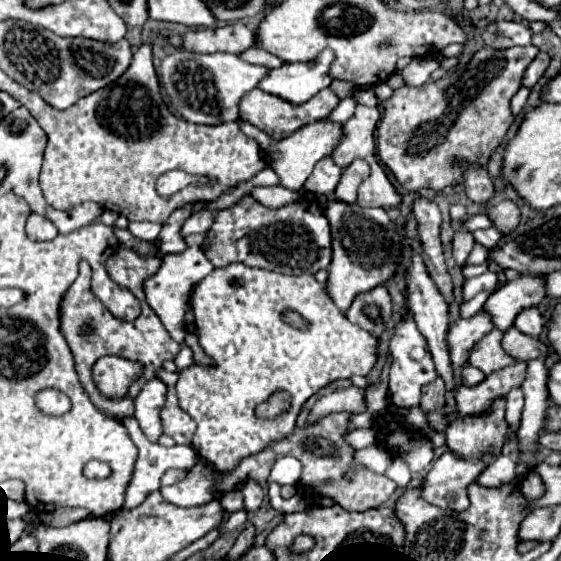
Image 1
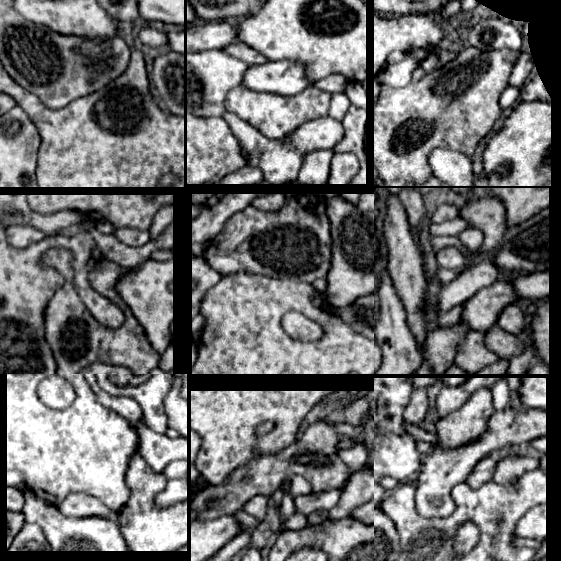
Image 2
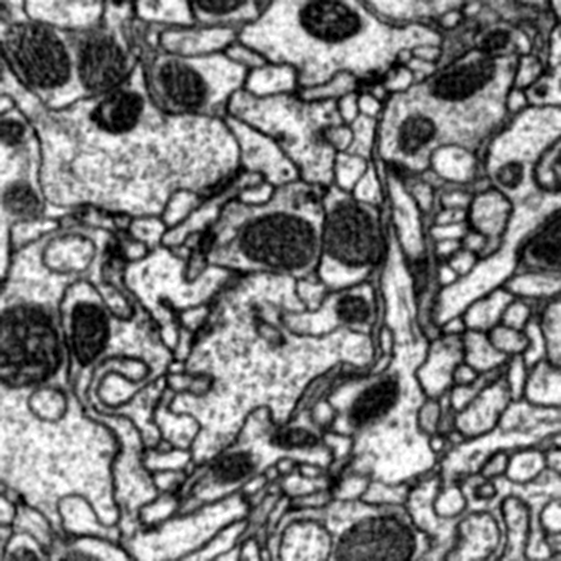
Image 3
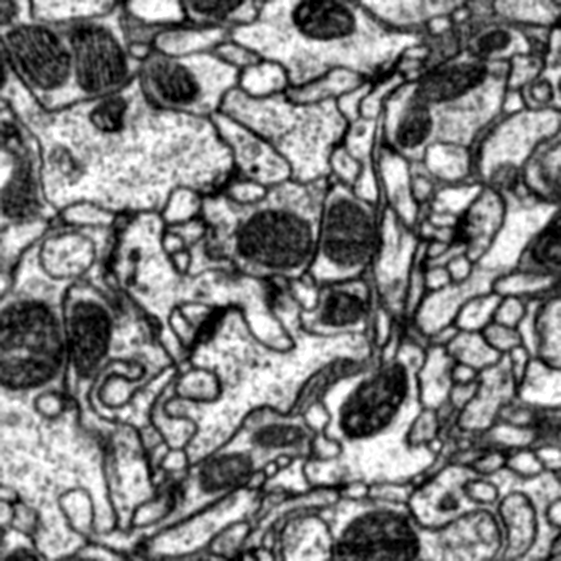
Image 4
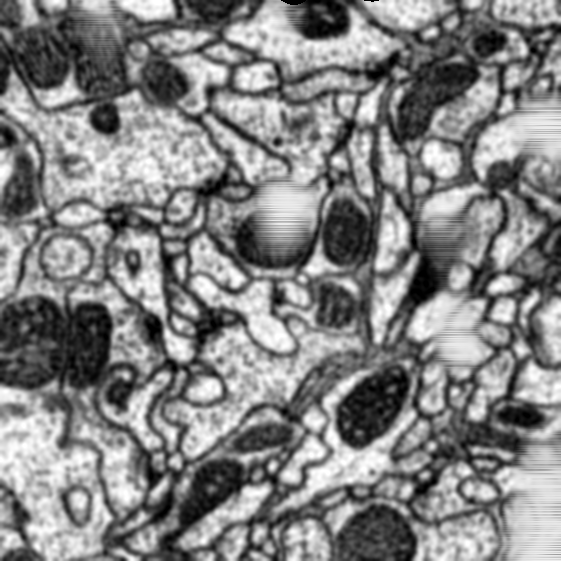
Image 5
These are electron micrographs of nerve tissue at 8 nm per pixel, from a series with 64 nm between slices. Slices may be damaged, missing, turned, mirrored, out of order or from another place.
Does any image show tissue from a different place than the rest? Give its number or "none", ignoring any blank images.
none

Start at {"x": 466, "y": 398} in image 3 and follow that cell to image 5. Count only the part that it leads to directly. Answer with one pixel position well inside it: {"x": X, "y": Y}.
{"x": 459, "y": 395}

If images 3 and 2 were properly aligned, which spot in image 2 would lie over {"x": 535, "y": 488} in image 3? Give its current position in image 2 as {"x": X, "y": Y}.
{"x": 520, "y": 491}

